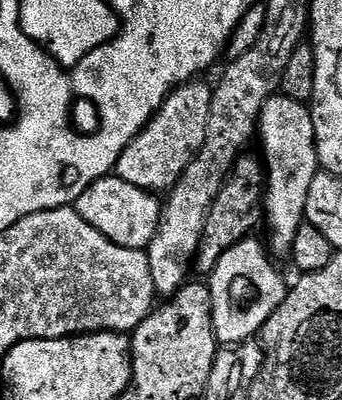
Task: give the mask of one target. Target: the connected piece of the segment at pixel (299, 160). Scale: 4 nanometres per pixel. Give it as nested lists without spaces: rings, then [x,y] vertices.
[[[285,96],[270,97],[257,117],[256,134],[262,137],[260,154],[266,172],[264,222],[270,225],[268,250],[275,259],[281,260],[289,255],[292,240],[296,240],[296,232],[304,225],[308,188],[312,188],[312,180],[320,173],[310,106]]]

